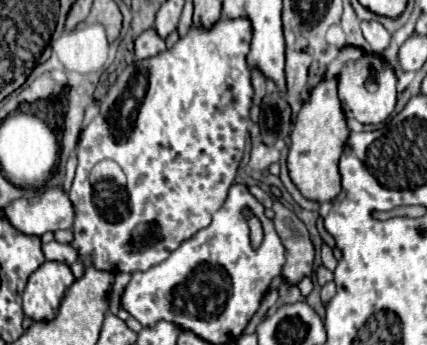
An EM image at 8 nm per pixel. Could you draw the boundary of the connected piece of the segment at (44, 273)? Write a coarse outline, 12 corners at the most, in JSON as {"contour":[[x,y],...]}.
{"contour":[[44,262],[24,290],[24,314],[36,322],[58,314],[74,276]]}

